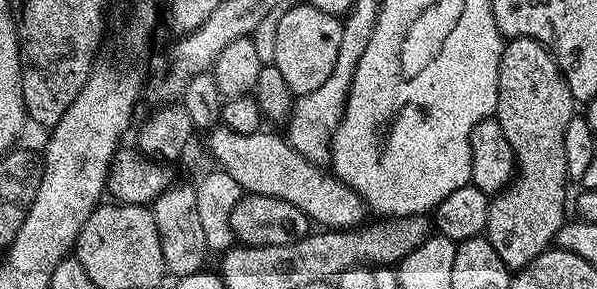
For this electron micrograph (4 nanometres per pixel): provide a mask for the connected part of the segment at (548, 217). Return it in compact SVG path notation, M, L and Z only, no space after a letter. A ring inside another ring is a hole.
M520 37L519 39L507 39L503 52L501 53L501 65L499 66L499 76L497 77L497 109L494 118L499 120L501 129L505 129L505 141L509 141L509 145L515 154L515 166L517 168L512 180L499 192L498 195L491 199L489 205L489 221L487 222L487 230L485 237L493 245L493 249L497 249L497 257L501 257L501 261L505 261L505 265L512 272L523 270L529 266L542 251L548 250L555 242L555 235L561 229L561 225L565 222L563 215L569 211L569 195L567 199L566 187L569 186L567 170L565 169L565 125L569 125L569 121L577 114L577 104L575 98L569 93L569 85L565 81L565 77L561 73L561 69L557 65L557 61L548 51L545 45L541 45L536 39L529 37Z

